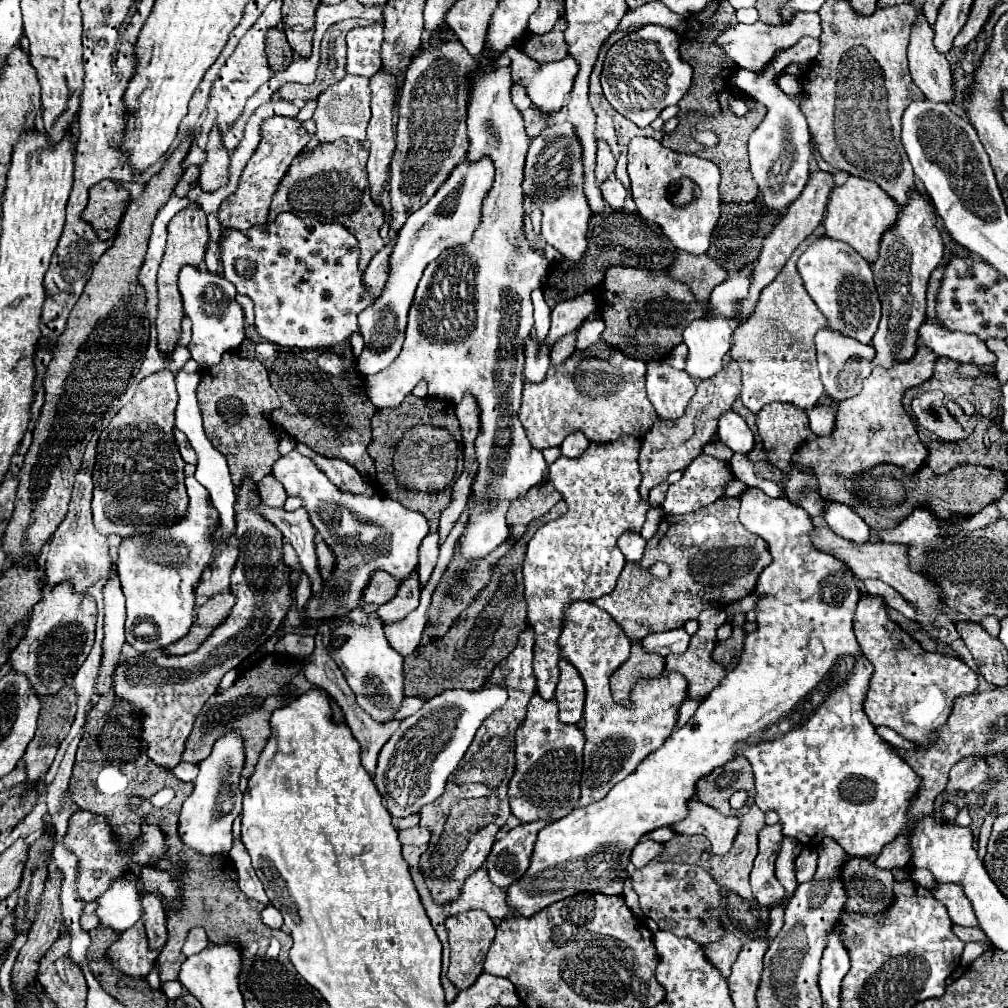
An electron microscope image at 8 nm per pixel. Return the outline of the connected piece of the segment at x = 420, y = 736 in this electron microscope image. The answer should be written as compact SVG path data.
M502 684L484 686L480 690L446 690L426 702L416 714L404 718L378 754L374 784L384 798L388 812L404 818L420 812L420 808L444 794L446 780L466 754L476 730L484 718L506 702Z

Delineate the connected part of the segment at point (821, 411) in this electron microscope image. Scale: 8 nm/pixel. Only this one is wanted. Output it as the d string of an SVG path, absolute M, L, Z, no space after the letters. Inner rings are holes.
M814 406L808 410L810 428L818 436L826 436L834 428L834 412L830 406Z

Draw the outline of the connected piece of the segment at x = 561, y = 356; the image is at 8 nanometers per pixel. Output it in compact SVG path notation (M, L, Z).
M570 332L566 336L562 336L554 348L552 348L552 354L550 354L550 364L552 366L558 366L558 364L564 364L564 360L568 360L568 356L574 352L576 348L576 332Z

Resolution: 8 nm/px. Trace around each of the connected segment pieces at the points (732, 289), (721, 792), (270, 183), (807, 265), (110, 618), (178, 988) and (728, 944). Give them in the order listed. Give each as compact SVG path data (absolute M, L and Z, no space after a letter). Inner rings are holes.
M746 266L744 270L730 276L726 282L722 282L718 288L714 288L710 302L708 302L708 316L722 316L728 320L734 320L734 310L738 308L738 300L746 298L748 284L750 284L750 272L752 266ZM712 306L716 310L712 310Z
M738 756L730 764L724 764L712 772L712 776L706 776L698 780L698 792L696 798L704 804L710 804L712 808L718 808L718 812L726 816L742 816L748 812L748 806L754 798L754 778L752 778L752 766L744 756ZM748 790L750 802L742 810L732 810L728 800L734 792Z
M272 116L262 124L262 142L258 146L258 152L250 158L244 174L240 176L238 192L230 196L220 208L220 222L230 228L252 228L256 224L266 224L268 222L268 212L270 212L270 202L272 196L284 178L284 174L290 168L290 162L302 152L302 148L310 142L310 138L316 132L316 124L312 120L298 122L296 118L282 118L282 116Z
M824 236L818 244L810 244L800 256L798 270L808 294L826 316L828 326L860 344L870 344L880 322L880 300L870 264L866 264L866 260L862 260L862 256L858 256L848 244Z
M112 572L110 582L104 588L104 658L102 658L102 672L98 676L98 684L104 684L106 676L112 672L114 662L124 644L124 594L120 590L120 582L116 572Z
M178 980L168 981L166 984L162 984L162 990L164 990L164 994L166 994L170 1000L180 998L182 992L184 992L184 988L182 988L182 984L180 984Z
M726 932L726 936L720 942L704 946L708 960L722 972L724 978L730 976L732 964L736 962L740 950L742 950L742 940L736 936L730 936L730 932Z

